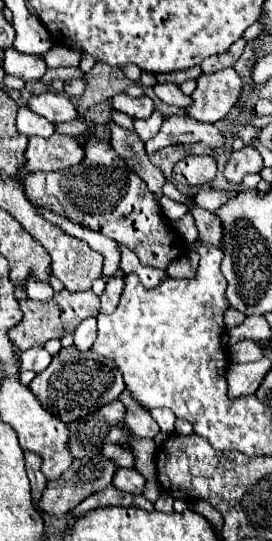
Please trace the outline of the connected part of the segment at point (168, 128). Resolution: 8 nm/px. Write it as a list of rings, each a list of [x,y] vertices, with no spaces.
[[[187,113],[169,115],[169,117],[165,117],[159,133],[145,143],[145,151],[147,151],[147,155],[151,155],[167,145],[197,143],[197,141],[209,145],[213,149],[213,155],[217,155],[217,151],[225,149],[225,139],[215,125],[195,121]]]

